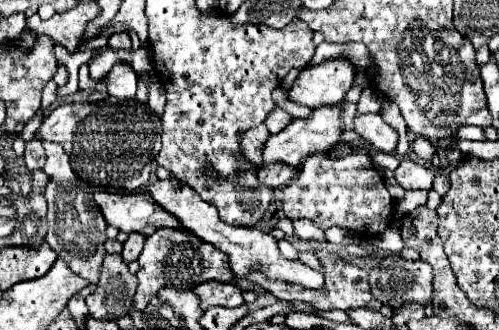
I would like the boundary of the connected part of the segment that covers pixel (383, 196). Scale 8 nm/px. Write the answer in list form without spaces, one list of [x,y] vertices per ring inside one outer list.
[[[353,153],[341,159],[325,155],[307,157],[297,177],[283,189],[282,202],[289,219],[311,219],[321,229],[337,225],[361,231],[363,237],[381,233],[393,217],[393,199],[367,153]]]

